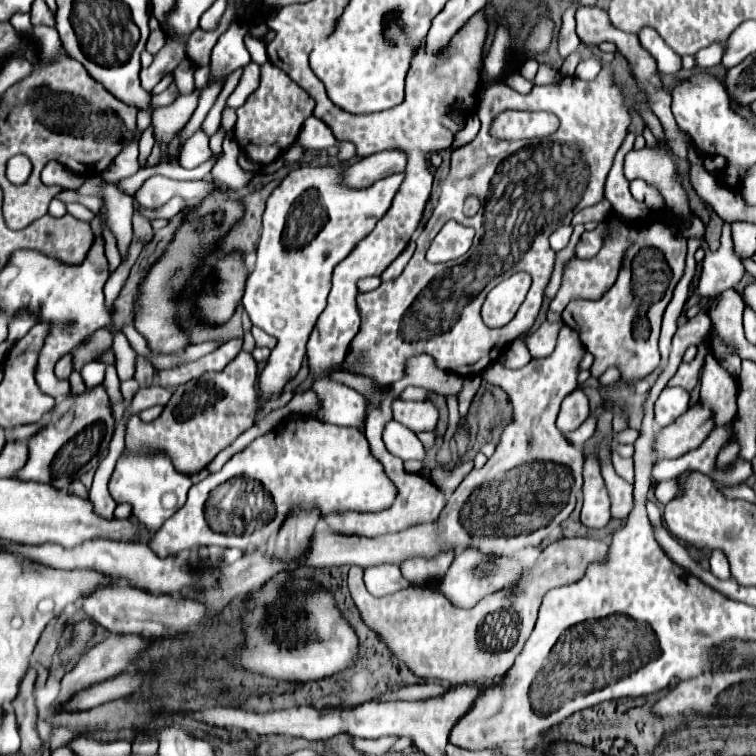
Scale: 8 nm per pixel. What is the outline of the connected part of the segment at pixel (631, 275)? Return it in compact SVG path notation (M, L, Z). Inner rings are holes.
M656 223L638 237L636 249L626 253L618 281L602 295L602 299L570 301L562 313L564 323L580 333L582 343L594 355L594 365L590 369L592 377L600 377L608 367L616 367L622 373L622 381L632 383L652 373L660 363L660 321L666 303L670 301L672 291L684 273L686 239L674 229Z

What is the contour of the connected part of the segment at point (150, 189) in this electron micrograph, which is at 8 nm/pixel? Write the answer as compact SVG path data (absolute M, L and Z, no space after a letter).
M152 177L136 191L136 199L146 209L158 209L174 195L184 197L188 191L196 191L196 199L204 199L214 189L216 185L212 181L172 181L164 177Z

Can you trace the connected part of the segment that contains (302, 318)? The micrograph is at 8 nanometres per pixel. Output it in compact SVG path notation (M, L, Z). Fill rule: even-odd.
M298 167L286 175L286 179L272 191L266 201L264 211L264 227L262 237L258 243L258 257L254 271L248 275L246 281L246 297L242 303L250 315L252 325L264 329L268 335L278 339L278 345L272 349L264 369L258 373L258 389L260 389L260 407L272 397L280 395L284 385L298 373L304 355L306 355L306 341L314 329L316 319L326 307L326 297L330 293L330 281L334 267L356 247L360 239L364 239L378 219L388 211L400 183L402 173L384 177L366 189L348 189L340 183L342 167Z

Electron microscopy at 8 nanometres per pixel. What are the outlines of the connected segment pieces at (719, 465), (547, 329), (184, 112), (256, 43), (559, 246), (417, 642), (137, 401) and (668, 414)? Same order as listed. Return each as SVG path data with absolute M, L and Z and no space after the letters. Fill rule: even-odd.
M726 443L722 447L722 451L718 453L716 467L714 467L714 479L718 479L720 483L726 483L726 485L736 485L736 483L744 483L746 477L752 475L750 461L738 459L736 453L738 453L736 443Z
M544 321L534 333L528 333L524 337L524 343L526 343L528 351L532 351L534 357L552 355L554 347L556 347L556 337L558 337L558 329L560 327L562 327L562 321L558 321L558 323Z
M194 89L190 95L178 97L172 105L160 107L152 111L152 125L154 125L154 135L162 139L162 153L166 153L168 141L174 137L176 131L180 131L188 119L192 117L196 105L198 105L200 91Z
M249 32L246 33L244 37L244 43L251 55L252 61L259 65L263 65L269 60L266 46L257 38L253 38Z
M566 225L566 227L558 227L552 235L550 235L550 245L555 252L562 250L568 244L573 232L572 225Z
M588 537L558 539L540 553L532 569L522 573L518 587L486 595L486 599L480 599L472 609L454 607L442 595L438 583L406 587L386 597L374 597L364 587L362 567L350 567L348 589L364 623L378 633L388 651L414 675L448 681L452 689L468 683L480 687L512 667L534 629L544 593L582 579L588 563L602 559L606 551L608 545L604 541ZM544 565L550 565L550 573L542 569Z
M152 385L146 389L138 389L138 393L134 395L134 399L130 401L130 407L124 409L124 415L136 415L142 409L148 409L152 405L166 405L170 399L170 391L166 391L160 385Z
M666 387L656 405L654 405L654 419L660 427L670 425L678 415L682 415L688 409L688 391L682 387Z

